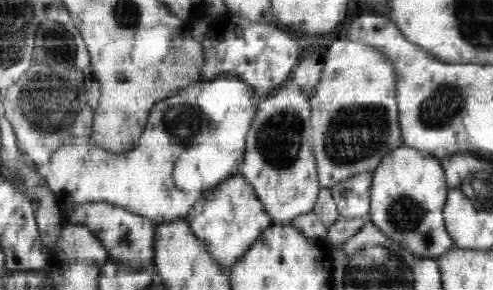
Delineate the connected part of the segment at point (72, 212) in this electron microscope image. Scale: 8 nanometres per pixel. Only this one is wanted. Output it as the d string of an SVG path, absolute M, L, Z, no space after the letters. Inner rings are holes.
M95 201L85 204L60 204L63 226L79 224L89 229L107 249L108 258L115 259L125 267L142 270L154 266L154 234L158 226L151 219L129 212L119 205Z

